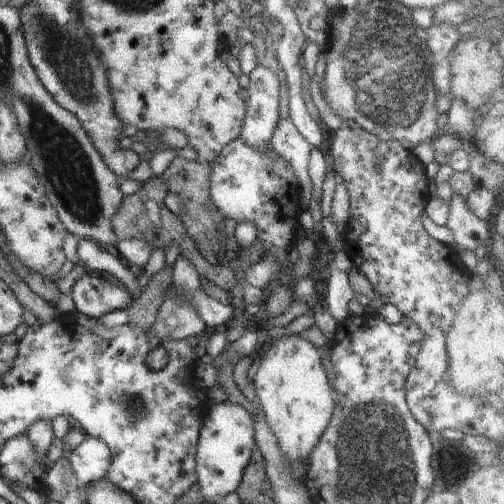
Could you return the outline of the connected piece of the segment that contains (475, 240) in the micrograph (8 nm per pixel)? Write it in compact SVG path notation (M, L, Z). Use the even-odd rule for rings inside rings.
M453 193L445 226L452 230L454 246L473 251L478 246L488 246L491 240L489 225L489 222L480 220L469 211L467 200L463 196Z

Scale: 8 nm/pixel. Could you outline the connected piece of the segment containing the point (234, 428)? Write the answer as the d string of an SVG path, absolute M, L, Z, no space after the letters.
M228 399L208 407L195 456L197 482L207 503L220 502L227 494L237 490L255 446L253 416L245 407Z

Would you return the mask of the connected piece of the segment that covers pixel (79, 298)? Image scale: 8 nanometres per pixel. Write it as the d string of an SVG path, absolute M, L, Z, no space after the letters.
M89 271L76 280L70 295L76 312L93 319L102 318L108 312L127 309L136 299L136 296L132 296L132 292L126 286L112 280L107 274Z

